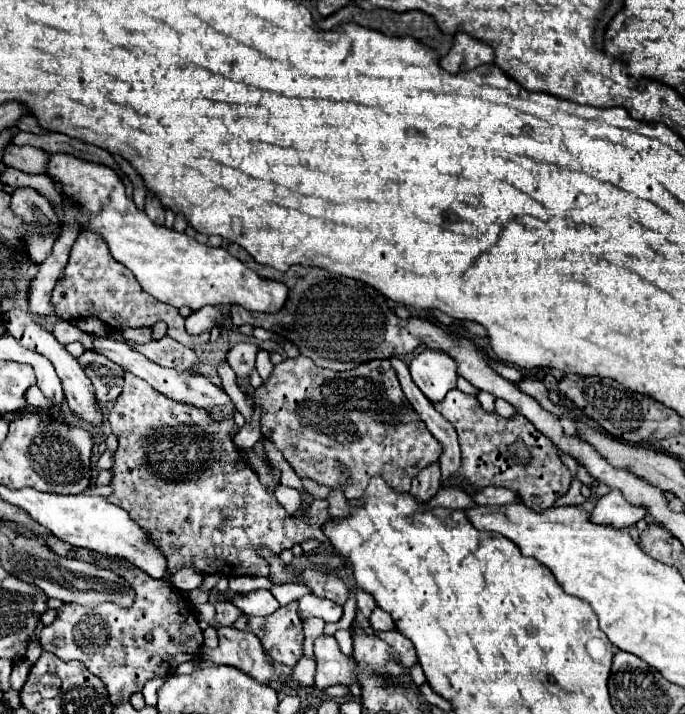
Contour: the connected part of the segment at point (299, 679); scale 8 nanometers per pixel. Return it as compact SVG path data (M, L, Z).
M302 657L296 667L292 667L292 681L304 689L314 689L314 675L316 675L316 661Z

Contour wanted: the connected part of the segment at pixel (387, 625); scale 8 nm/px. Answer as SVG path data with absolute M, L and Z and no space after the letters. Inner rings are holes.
M376 607L370 615L370 625L372 625L374 631L392 631L394 629L394 619L392 619L390 613Z

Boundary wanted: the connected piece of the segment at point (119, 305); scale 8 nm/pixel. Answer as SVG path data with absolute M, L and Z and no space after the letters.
M84 229L78 235L78 241L72 247L70 261L64 269L64 277L56 283L50 305L56 313L56 317L66 321L76 321L82 317L98 317L102 323L106 323L112 329L126 329L126 327L142 327L142 325L154 325L158 321L164 321L168 325L168 337L176 339L178 343L186 347L202 347L208 343L208 335L190 335L184 329L184 317L178 313L176 307L162 303L142 291L140 283L136 281L134 273L120 265L112 255L108 245L104 245L104 239L90 229Z

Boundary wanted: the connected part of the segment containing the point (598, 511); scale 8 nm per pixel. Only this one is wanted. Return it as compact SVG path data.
M612 489L610 493L602 495L594 507L594 511L590 513L590 521L592 523L600 523L600 525L614 525L618 529L622 527L632 527L636 525L640 519L646 517L646 509L644 507L636 507L630 505L622 493L618 489Z

